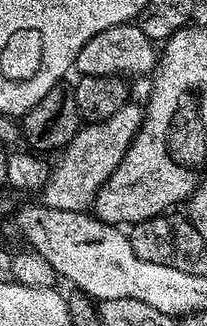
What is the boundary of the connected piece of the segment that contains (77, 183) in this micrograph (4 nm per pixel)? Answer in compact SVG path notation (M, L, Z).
M129 102L122 106L122 110L118 110L118 114L110 114L106 122L84 124L80 131L74 134L66 151L59 157L61 160L54 164L48 180L44 183L43 207L71 212L91 209L95 205L98 190L108 181L110 174L114 174L118 162L122 162L143 120L144 108L136 105L135 102Z

